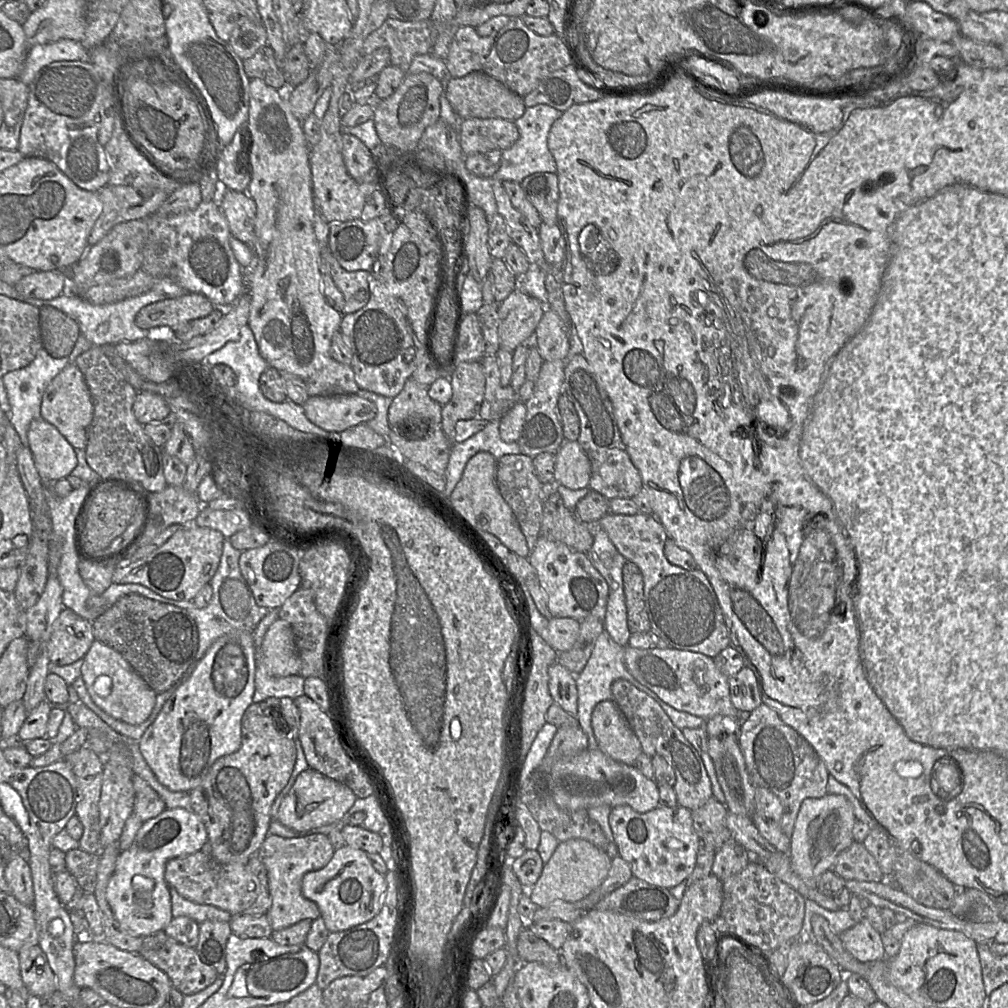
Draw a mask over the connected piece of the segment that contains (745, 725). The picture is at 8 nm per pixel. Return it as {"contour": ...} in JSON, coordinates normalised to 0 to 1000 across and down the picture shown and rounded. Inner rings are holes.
{"contour":[[[758,697],[745,705],[743,712],[735,718],[732,737],[747,778],[762,783],[774,793],[777,800],[775,820],[785,831],[797,794],[813,792],[821,787],[822,766],[817,755],[798,731]]]}

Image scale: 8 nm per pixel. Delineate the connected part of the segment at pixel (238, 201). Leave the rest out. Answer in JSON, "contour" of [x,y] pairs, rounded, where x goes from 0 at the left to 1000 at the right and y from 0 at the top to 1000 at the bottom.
{"contour":[[[225,188],[218,205],[226,221],[229,234],[243,241],[251,248],[253,243],[252,220],[254,214],[254,202],[252,198],[244,189],[234,190]]]}

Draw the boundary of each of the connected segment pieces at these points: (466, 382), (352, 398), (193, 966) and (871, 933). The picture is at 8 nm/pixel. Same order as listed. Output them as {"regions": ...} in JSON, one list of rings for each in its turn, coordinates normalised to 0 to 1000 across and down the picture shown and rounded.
{"regions":[[[[476,358],[453,360],[445,370],[445,377],[448,393],[438,403],[438,425],[450,439],[452,420],[474,414],[481,389],[481,373]]],[[[354,391],[307,393],[300,403],[304,414],[322,428],[338,429],[373,412],[372,401]]],[[[163,923],[142,930],[137,946],[162,963],[169,970],[171,978],[183,988],[191,987],[202,982],[216,970],[214,962],[198,952],[193,940],[179,937],[168,930]]],[[[859,910],[836,924],[832,931],[838,942],[854,954],[863,955],[879,950],[874,928]]]]}

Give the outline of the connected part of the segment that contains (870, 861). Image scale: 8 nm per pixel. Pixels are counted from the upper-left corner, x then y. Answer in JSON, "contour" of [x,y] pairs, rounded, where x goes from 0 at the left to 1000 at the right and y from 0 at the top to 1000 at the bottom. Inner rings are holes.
{"contour":[[[847,834],[828,853],[826,864],[837,873],[874,875],[876,866],[856,836]]]}

